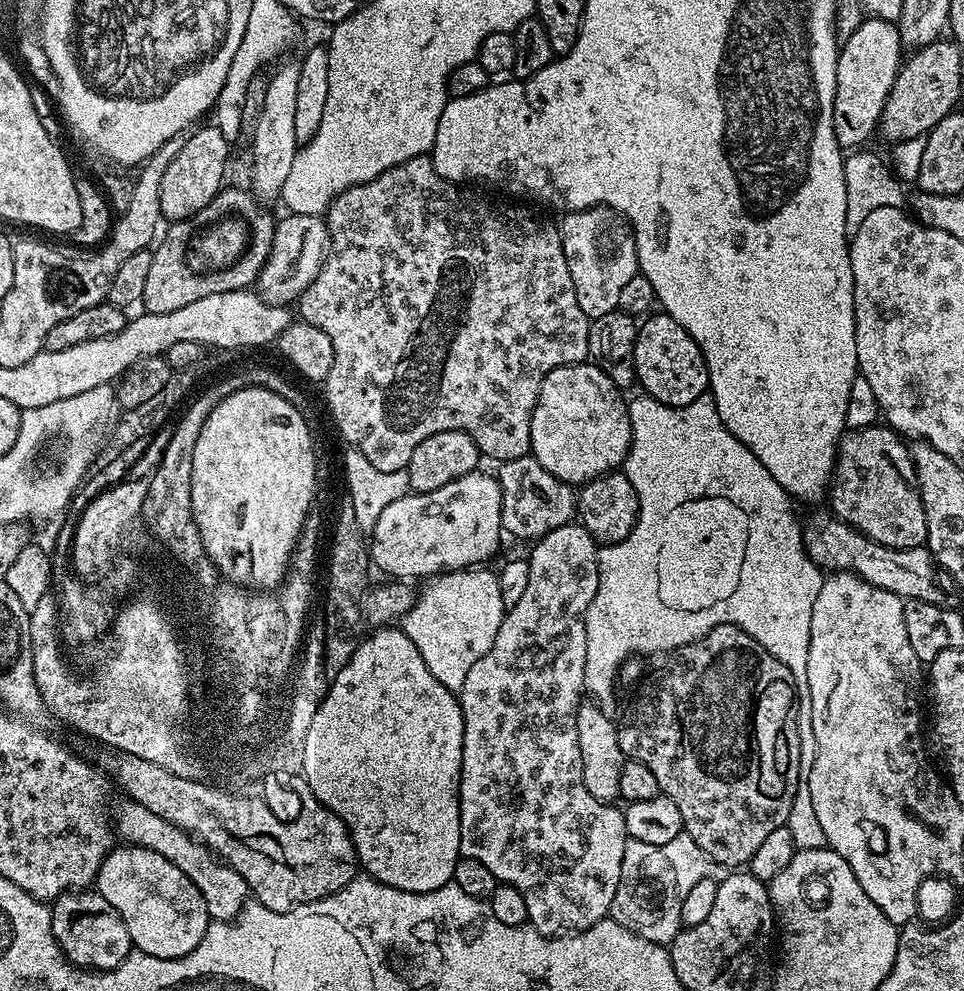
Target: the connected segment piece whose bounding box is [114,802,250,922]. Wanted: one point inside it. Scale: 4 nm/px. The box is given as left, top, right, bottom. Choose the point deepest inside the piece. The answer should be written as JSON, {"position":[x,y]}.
{"position":[225,892]}

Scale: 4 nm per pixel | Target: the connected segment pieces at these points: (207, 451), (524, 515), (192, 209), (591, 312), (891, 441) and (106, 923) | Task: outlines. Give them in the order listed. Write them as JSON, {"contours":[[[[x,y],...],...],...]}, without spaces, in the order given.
{"contours":[[[[243,388],[230,394],[225,400],[220,400],[218,406],[206,418],[206,426],[202,426],[202,434],[198,434],[198,446],[194,446],[194,470],[192,471],[191,501],[193,503],[193,522],[201,534],[205,554],[212,559],[213,566],[221,577],[227,578],[247,590],[279,589],[281,580],[288,572],[289,560],[295,550],[296,540],[303,529],[303,522],[307,517],[307,510],[312,500],[317,499],[316,489],[316,454],[312,450],[309,440],[308,424],[305,413],[300,412],[286,398],[274,394],[265,388]]],[[[529,454],[522,458],[505,460],[499,465],[498,479],[500,482],[500,526],[505,533],[517,536],[520,540],[535,542],[541,536],[550,534],[550,530],[558,530],[558,526],[573,523],[577,515],[577,493],[573,485],[564,484],[546,466],[536,461]]],[[[219,126],[211,127],[197,127],[191,133],[193,136],[189,135],[185,139],[182,150],[174,154],[174,162],[166,166],[160,187],[160,214],[165,221],[185,220],[198,214],[198,210],[206,207],[225,187],[224,171],[228,168],[230,142],[222,134]]],[[[577,208],[575,210],[568,210],[563,213],[564,221],[559,221],[558,227],[560,229],[560,237],[562,238],[562,246],[566,254],[566,266],[570,266],[570,278],[574,282],[574,290],[578,294],[578,306],[582,306],[582,314],[588,316],[589,321],[602,318],[602,314],[610,314],[618,309],[618,293],[626,287],[626,282],[630,282],[630,278],[638,275],[640,263],[638,262],[638,254],[636,253],[636,240],[632,237],[632,229],[627,220],[616,211],[615,208]]],[[[873,426],[845,431],[836,449],[836,466],[830,481],[830,500],[835,519],[869,536],[887,548],[919,548],[927,541],[926,510],[922,506],[920,489],[916,486],[916,465],[912,462],[912,449],[905,437],[896,429]]],[[[69,890],[51,901],[52,933],[65,958],[77,968],[108,972],[117,968],[134,950],[130,930],[122,922],[122,914],[95,890]]]]}

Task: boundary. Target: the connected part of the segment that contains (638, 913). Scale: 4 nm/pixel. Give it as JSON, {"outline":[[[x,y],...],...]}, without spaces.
{"outline":[[[686,834],[662,846],[650,846],[630,838],[622,854],[622,873],[611,903],[609,917],[632,933],[655,944],[671,945],[682,927],[682,902],[698,882],[713,875],[714,865],[708,856]]]}

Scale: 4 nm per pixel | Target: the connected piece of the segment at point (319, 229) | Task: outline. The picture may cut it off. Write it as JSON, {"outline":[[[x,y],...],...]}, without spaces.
{"outline":[[[284,214],[276,220],[274,230],[274,242],[260,271],[260,277],[256,279],[255,287],[258,294],[267,304],[288,306],[299,301],[303,292],[314,282],[318,270],[324,264],[324,258],[328,255],[328,226],[319,216],[310,214]]]}

